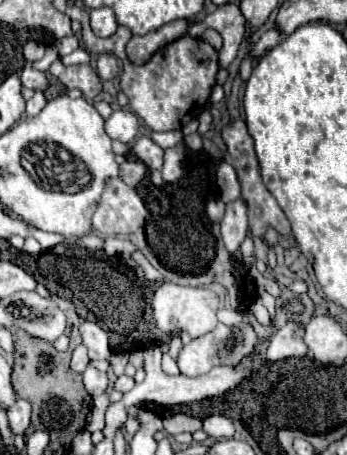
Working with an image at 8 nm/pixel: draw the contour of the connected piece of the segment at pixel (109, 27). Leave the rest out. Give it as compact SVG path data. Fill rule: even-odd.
M111 8L91 10L91 30L95 36L111 36L117 30L113 10Z

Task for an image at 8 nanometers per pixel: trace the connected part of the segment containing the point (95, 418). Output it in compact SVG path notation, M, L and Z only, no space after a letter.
M101 394L93 400L93 404L89 408L89 414L87 414L87 424L85 424L85 428L89 432L105 428L105 412L107 412L109 404L111 404L111 400L109 400L107 394Z

